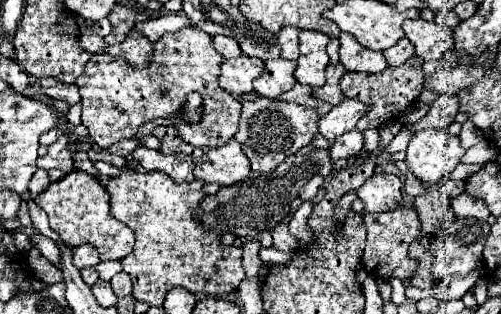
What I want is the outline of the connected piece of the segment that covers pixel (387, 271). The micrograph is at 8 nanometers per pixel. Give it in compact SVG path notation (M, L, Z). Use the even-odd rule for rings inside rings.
M397 208L389 210L385 214L367 214L363 218L363 224L367 228L367 242L363 250L363 266L367 268L367 274L375 280L387 280L387 278L409 278L417 270L417 260L409 258L407 248L413 240L421 234L421 222L413 208ZM379 266L379 270L377 270Z

